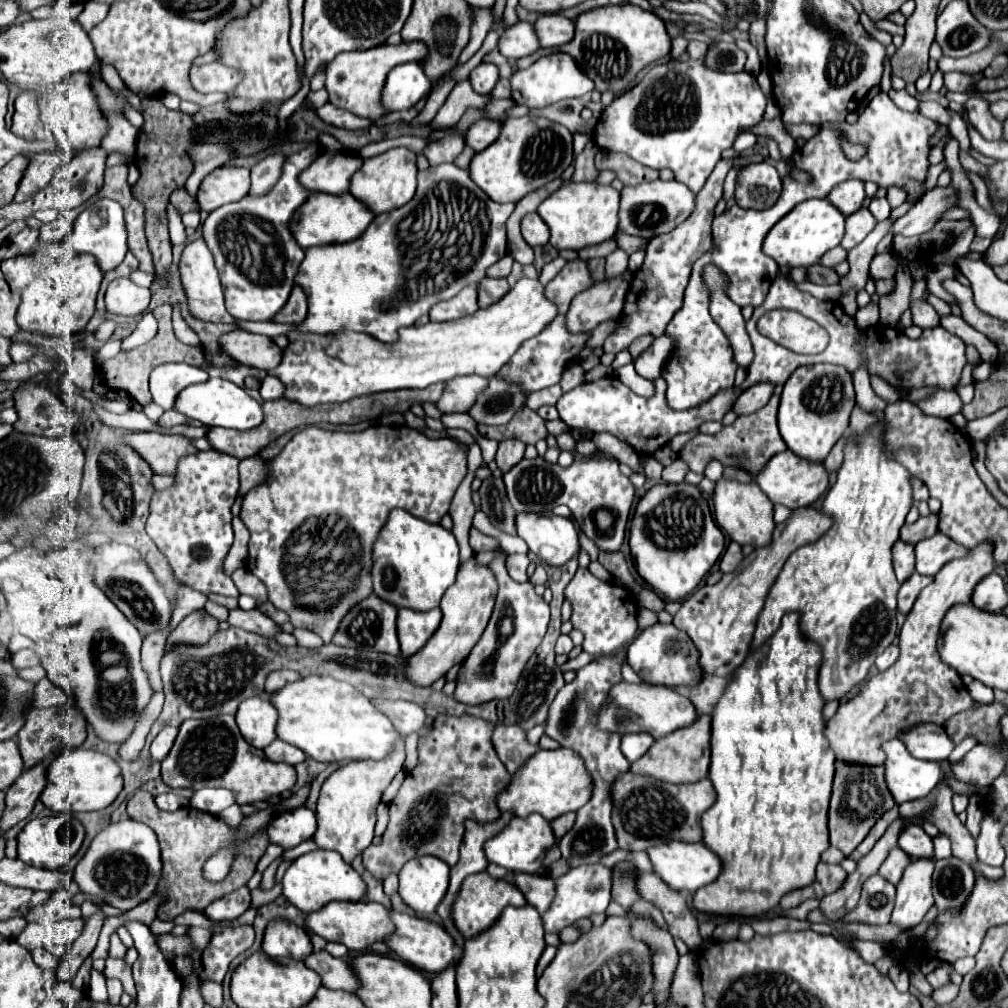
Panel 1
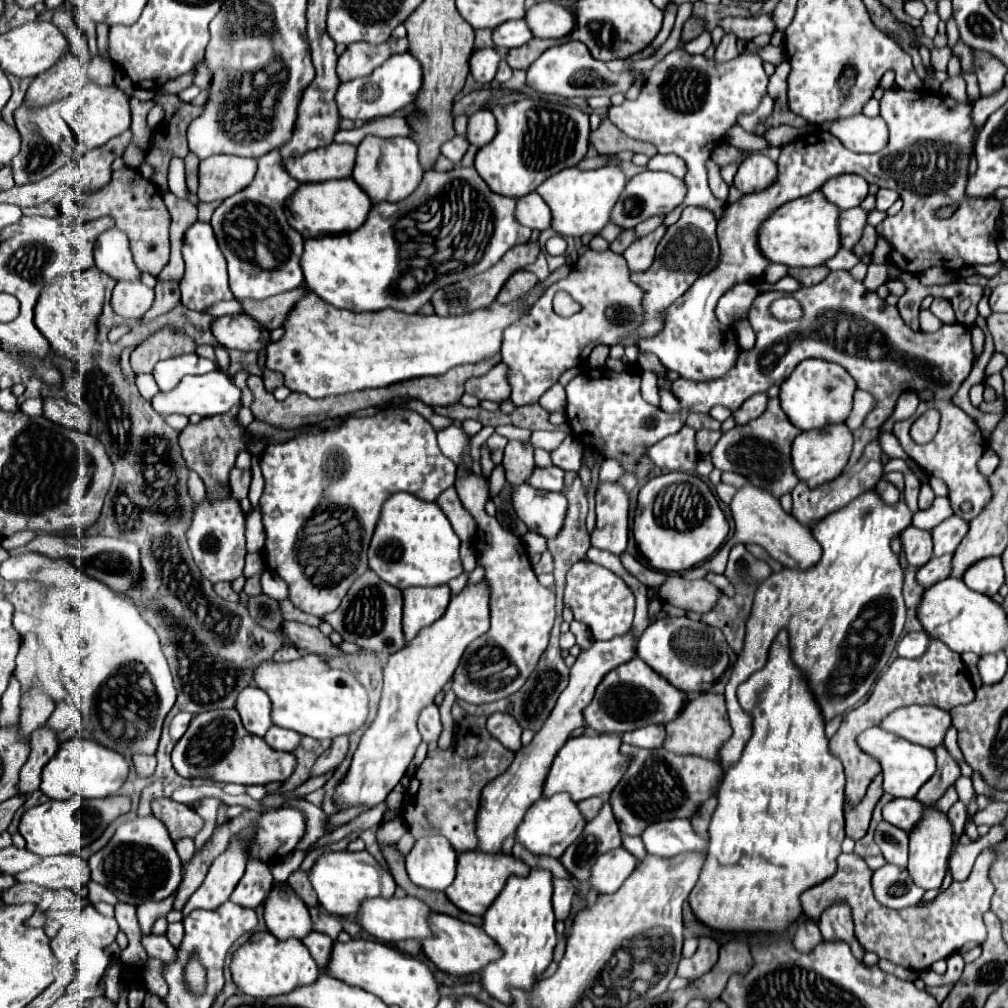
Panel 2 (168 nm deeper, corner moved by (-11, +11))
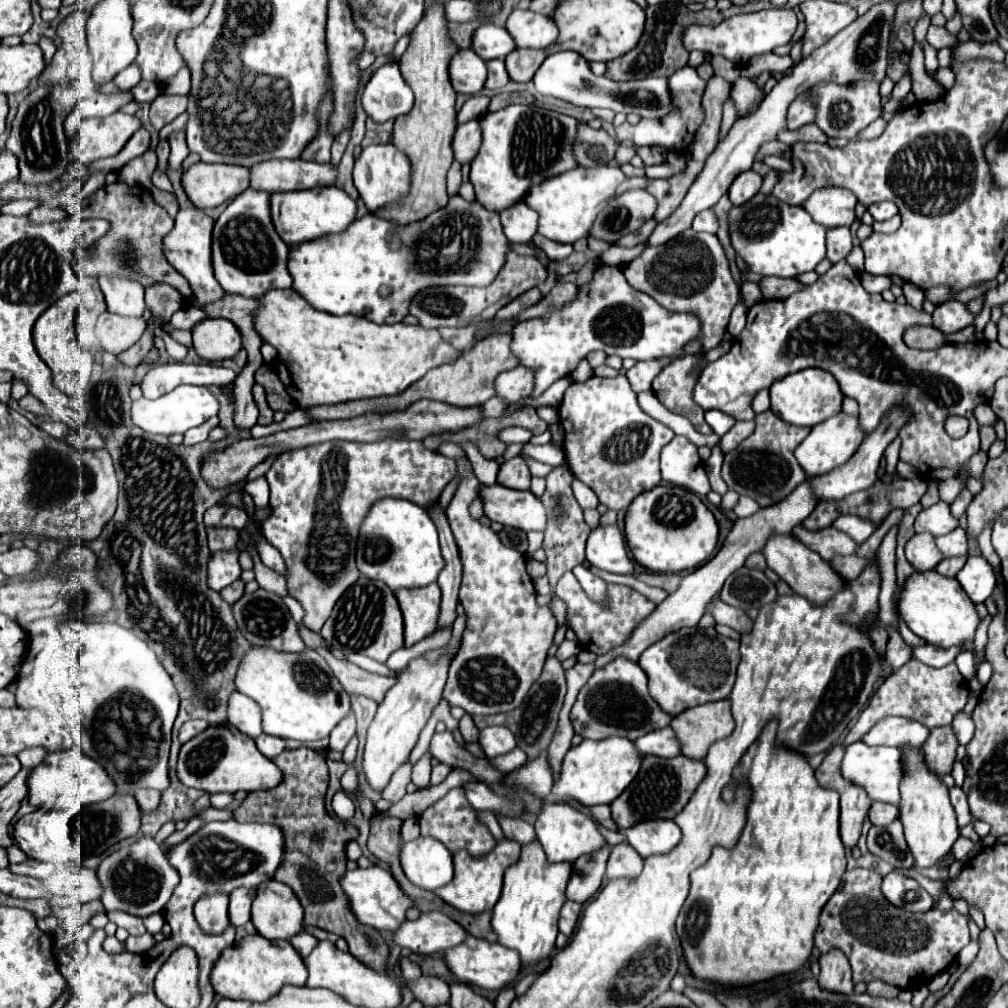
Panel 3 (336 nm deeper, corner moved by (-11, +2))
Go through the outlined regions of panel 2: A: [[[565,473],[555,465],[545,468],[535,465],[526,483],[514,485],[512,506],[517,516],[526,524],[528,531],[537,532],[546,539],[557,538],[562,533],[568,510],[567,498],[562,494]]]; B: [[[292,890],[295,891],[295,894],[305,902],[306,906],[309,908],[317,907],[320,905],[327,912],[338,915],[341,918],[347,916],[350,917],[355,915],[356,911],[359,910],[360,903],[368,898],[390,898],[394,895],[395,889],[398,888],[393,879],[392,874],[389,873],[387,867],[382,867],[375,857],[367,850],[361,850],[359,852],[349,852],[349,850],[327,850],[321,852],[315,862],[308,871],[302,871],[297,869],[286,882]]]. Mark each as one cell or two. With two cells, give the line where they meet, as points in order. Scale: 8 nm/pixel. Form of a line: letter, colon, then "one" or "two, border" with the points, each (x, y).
A: two, border (525, 483), (544, 491), (561, 493)
B: two, border (307, 871), (308, 879), (319, 904)

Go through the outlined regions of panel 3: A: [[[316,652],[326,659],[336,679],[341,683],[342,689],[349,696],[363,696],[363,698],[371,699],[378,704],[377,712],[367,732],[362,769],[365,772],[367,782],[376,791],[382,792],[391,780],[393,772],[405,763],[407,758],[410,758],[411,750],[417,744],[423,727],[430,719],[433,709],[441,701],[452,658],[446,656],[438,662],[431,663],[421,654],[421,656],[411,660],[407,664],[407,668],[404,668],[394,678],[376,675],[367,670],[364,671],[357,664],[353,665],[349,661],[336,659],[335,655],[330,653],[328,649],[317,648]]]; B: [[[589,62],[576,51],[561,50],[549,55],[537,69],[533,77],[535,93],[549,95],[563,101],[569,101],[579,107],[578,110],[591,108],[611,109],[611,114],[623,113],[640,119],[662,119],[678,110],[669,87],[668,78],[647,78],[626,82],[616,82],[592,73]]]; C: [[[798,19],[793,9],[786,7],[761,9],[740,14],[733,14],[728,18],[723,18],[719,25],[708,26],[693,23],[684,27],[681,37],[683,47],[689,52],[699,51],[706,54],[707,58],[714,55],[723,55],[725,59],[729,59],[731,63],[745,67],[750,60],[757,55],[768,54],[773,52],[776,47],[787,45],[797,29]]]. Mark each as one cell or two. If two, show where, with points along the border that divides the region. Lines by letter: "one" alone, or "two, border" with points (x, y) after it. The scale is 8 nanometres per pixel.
A: two, border (396, 678), (395, 684), (378, 704)
B: one
C: one

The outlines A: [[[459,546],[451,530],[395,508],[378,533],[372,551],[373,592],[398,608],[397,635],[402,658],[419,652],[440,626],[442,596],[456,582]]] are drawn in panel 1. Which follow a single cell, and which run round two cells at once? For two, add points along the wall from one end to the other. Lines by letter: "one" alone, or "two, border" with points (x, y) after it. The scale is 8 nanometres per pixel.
A: two, border (438, 607), (435, 606), (426, 611), (415, 611), (409, 607), (398, 608)

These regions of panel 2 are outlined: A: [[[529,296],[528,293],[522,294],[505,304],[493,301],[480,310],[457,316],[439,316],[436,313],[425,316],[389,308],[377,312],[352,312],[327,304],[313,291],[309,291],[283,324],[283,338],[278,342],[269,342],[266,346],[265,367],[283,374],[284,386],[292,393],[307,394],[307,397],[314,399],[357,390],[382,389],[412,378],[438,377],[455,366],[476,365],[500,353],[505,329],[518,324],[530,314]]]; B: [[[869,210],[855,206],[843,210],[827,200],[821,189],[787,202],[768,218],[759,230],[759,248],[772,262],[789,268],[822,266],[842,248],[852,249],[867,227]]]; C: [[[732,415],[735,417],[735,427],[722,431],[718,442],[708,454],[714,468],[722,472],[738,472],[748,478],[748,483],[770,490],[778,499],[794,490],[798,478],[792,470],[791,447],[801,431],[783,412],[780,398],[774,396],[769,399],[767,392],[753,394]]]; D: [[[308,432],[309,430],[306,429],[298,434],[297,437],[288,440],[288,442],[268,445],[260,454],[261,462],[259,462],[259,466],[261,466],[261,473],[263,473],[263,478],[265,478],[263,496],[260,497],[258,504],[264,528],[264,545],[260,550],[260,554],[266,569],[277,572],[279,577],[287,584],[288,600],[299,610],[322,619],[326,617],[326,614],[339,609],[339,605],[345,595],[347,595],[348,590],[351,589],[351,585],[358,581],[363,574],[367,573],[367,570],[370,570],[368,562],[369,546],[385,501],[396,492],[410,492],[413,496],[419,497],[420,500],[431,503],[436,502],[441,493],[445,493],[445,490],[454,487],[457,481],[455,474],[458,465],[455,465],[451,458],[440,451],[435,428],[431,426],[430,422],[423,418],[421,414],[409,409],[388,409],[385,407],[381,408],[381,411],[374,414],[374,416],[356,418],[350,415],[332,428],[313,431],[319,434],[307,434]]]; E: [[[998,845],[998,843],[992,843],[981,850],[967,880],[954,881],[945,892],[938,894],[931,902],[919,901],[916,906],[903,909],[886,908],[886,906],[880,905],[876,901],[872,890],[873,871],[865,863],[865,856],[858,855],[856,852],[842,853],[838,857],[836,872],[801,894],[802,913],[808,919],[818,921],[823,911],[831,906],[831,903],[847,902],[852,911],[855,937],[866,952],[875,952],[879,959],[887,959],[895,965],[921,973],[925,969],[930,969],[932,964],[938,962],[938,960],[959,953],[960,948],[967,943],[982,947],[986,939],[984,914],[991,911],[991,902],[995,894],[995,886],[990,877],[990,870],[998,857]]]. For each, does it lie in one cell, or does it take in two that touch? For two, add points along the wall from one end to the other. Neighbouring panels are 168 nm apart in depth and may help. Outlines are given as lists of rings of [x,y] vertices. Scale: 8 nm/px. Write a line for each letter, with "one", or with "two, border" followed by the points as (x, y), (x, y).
A: one
B: two, border (842, 211), (838, 216), (838, 233), (842, 246)
C: two, border (770, 399), (759, 415), (745, 423), (736, 424)
D: one
E: one

